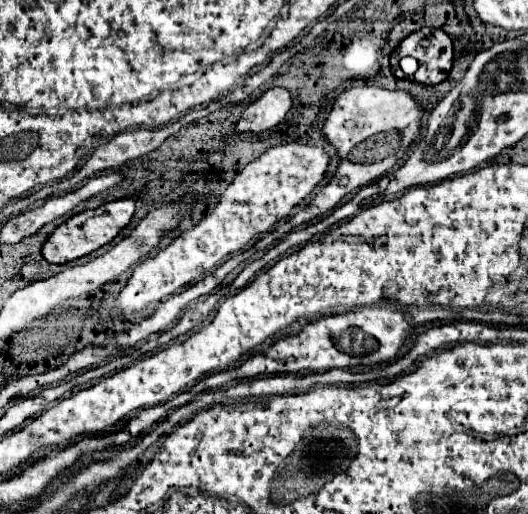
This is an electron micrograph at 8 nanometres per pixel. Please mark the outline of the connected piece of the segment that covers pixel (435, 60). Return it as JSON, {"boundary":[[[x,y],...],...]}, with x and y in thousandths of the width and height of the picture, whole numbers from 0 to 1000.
{"boundary":[[[799,53],[777,64],[739,111],[742,138],[754,154],[773,154],[754,126],[754,119],[765,107],[788,111],[795,126],[792,138],[780,146],[780,158],[803,165],[826,165],[837,161],[856,134],[856,119],[860,119],[856,76],[837,56],[818,56],[818,53]]]}

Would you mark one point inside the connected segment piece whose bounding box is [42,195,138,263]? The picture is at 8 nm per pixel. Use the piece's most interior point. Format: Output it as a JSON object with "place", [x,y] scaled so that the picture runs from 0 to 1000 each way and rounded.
{"place":[157,453]}

